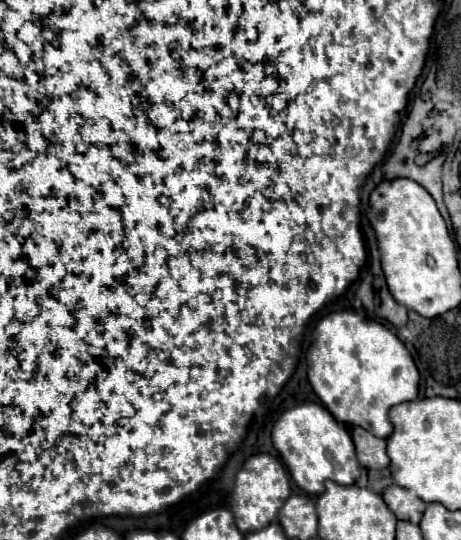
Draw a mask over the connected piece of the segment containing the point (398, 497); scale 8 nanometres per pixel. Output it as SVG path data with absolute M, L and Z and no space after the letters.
M396 484L388 486L384 490L382 498L398 520L408 520L412 524L418 524L426 510L426 504L418 496L414 496L412 492L408 492L406 488L396 486Z

